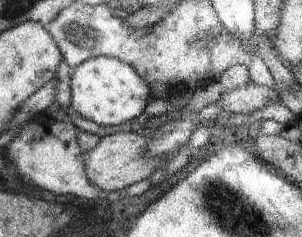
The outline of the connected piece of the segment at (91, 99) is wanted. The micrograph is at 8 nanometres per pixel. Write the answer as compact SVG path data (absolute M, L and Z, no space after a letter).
M100 55L89 58L75 70L72 79L73 108L97 125L113 127L131 121L145 111L153 91L144 76L128 63Z

